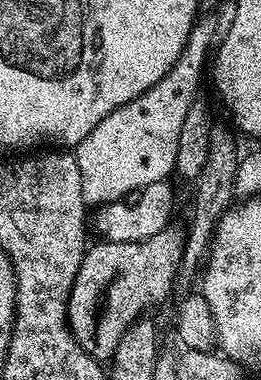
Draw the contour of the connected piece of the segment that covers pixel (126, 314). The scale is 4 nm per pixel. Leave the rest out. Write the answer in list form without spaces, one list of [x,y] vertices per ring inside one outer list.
[[[170,224],[166,229],[157,232],[150,239],[139,242],[116,243],[98,240],[86,251],[84,260],[80,264],[80,272],[76,272],[76,280],[72,284],[72,292],[66,305],[66,319],[70,325],[72,336],[93,358],[99,360],[113,359],[116,348],[128,332],[133,322],[147,313],[149,306],[158,306],[174,290],[174,281],[178,282],[181,268],[182,253],[185,248],[185,233]]]

